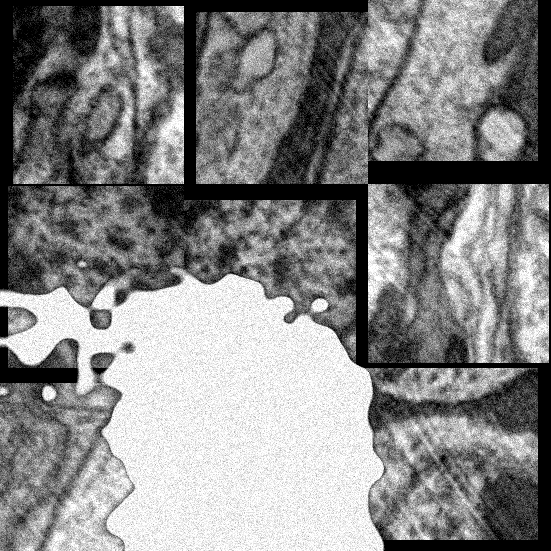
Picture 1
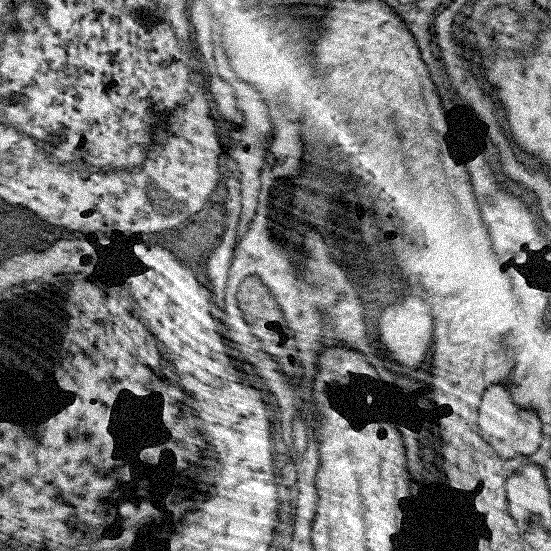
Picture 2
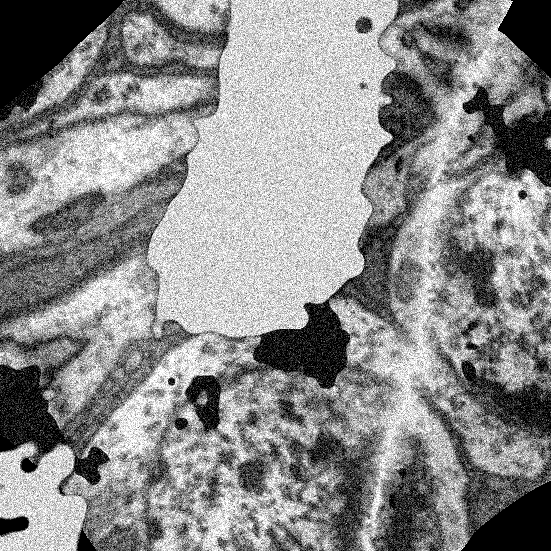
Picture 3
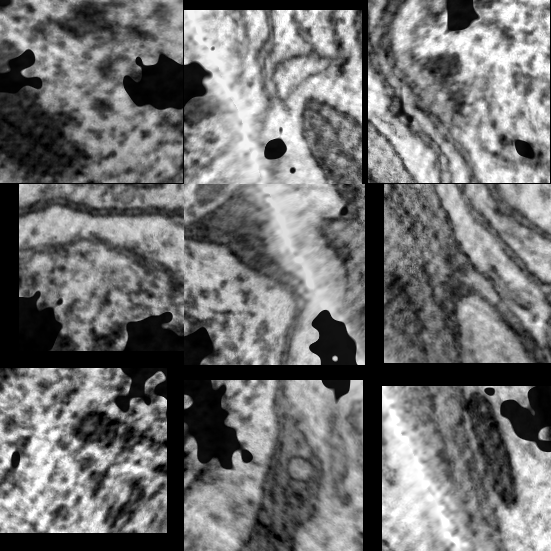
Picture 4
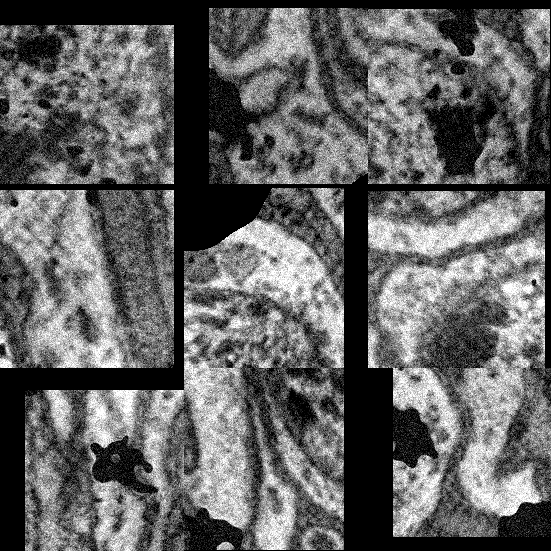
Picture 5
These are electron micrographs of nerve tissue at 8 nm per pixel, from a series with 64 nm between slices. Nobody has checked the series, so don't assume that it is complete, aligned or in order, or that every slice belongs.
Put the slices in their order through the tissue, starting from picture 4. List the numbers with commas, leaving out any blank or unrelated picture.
4, 5, 3, 2, 1

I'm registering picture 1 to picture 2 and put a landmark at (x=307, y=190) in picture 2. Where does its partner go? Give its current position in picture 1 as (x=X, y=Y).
(x=435, y=351)

